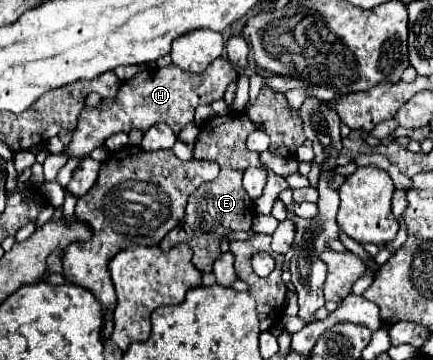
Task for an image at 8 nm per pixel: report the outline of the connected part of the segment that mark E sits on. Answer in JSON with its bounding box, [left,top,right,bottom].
[181,113,261,273]

